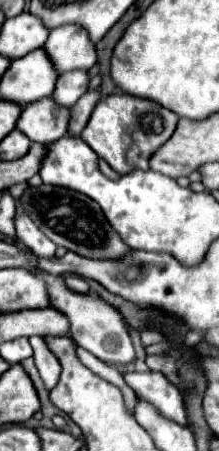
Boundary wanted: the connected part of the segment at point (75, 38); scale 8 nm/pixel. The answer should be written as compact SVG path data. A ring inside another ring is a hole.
M75 24L51 30L43 50L57 74L69 70L89 70L97 62L95 44L91 44L91 40L87 40L87 32L83 32L83 28L75 28Z

